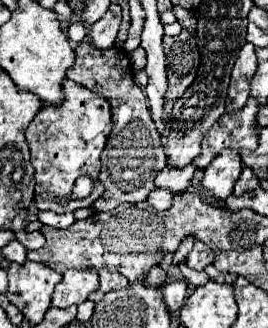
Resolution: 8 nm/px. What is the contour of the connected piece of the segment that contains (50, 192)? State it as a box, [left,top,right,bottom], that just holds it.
[25,80,111,214]

